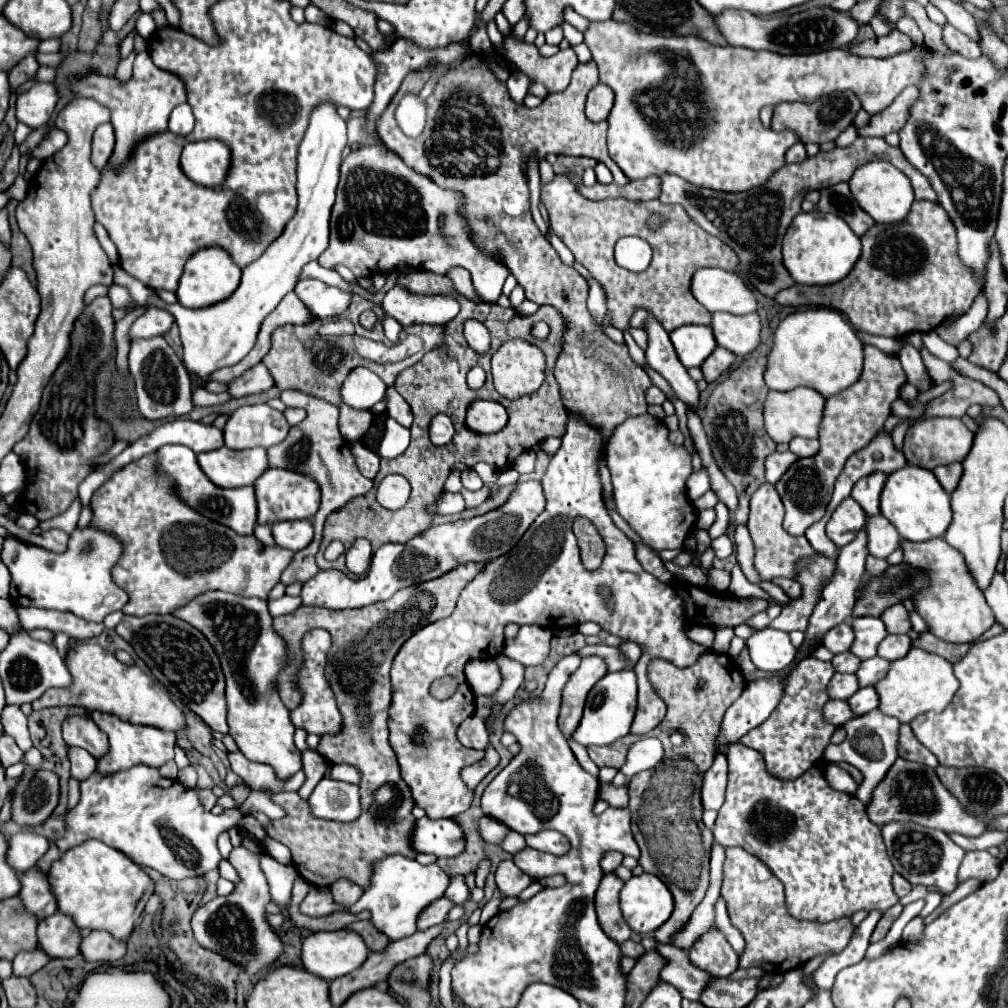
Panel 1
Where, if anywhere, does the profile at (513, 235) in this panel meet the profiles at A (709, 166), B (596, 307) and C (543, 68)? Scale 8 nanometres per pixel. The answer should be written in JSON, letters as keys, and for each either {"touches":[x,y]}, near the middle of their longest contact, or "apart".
{"A":{"touches":[618,165]},"B":{"touches":[587,294]},"C":{"touches":[568,84]}}

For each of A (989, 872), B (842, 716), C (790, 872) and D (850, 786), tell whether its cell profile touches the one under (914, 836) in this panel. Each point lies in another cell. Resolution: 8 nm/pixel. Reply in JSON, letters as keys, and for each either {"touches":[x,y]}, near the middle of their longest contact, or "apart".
{"A":{"touches":[959,867]},"B":"apart","C":{"touches":[886,850]},"D":"apart"}

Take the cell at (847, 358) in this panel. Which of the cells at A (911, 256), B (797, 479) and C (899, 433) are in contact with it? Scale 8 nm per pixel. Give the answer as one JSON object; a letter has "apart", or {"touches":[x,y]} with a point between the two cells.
{"A":{"touches":[836,311]},"B":{"touches":[856,380]},"C":"apart"}

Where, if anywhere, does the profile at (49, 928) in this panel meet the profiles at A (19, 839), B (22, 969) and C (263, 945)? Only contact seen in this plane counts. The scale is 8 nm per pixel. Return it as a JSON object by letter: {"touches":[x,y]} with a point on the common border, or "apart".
{"A":"apart","B":{"touches":[45,952]},"C":"apart"}

